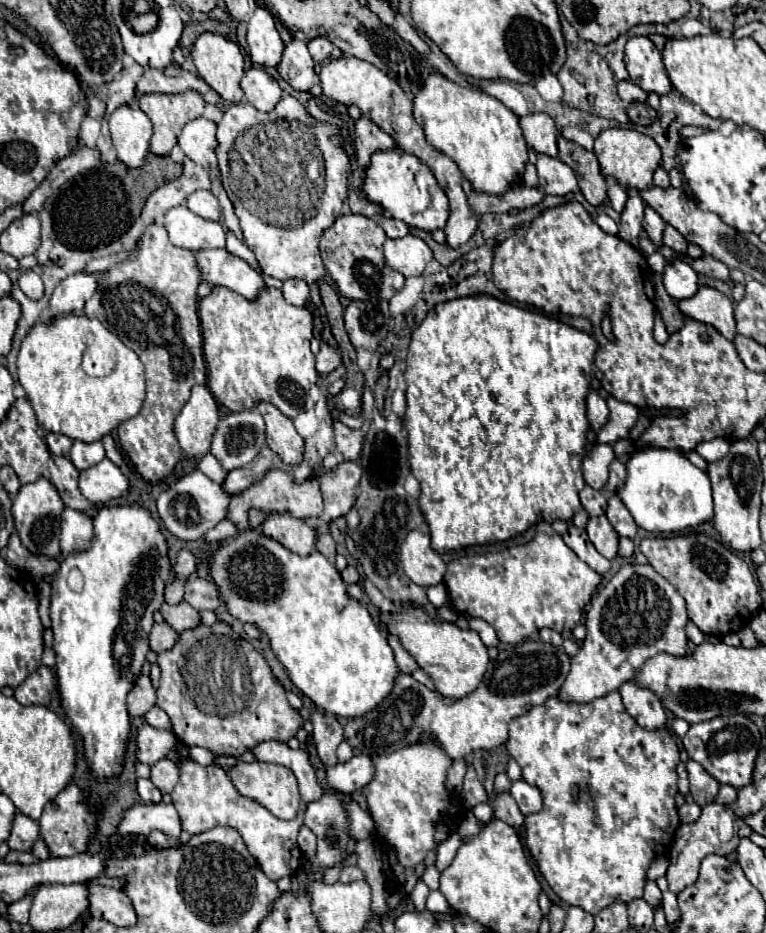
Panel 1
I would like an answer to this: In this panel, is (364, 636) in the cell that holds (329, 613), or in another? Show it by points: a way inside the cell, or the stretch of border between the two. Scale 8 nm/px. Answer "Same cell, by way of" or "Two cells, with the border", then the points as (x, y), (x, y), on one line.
Same cell, by way of (344, 625)

